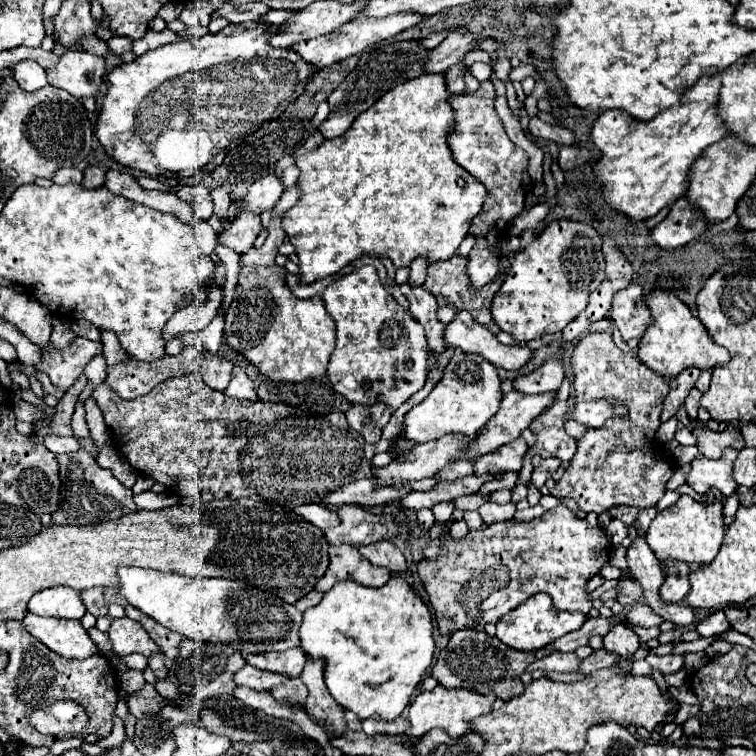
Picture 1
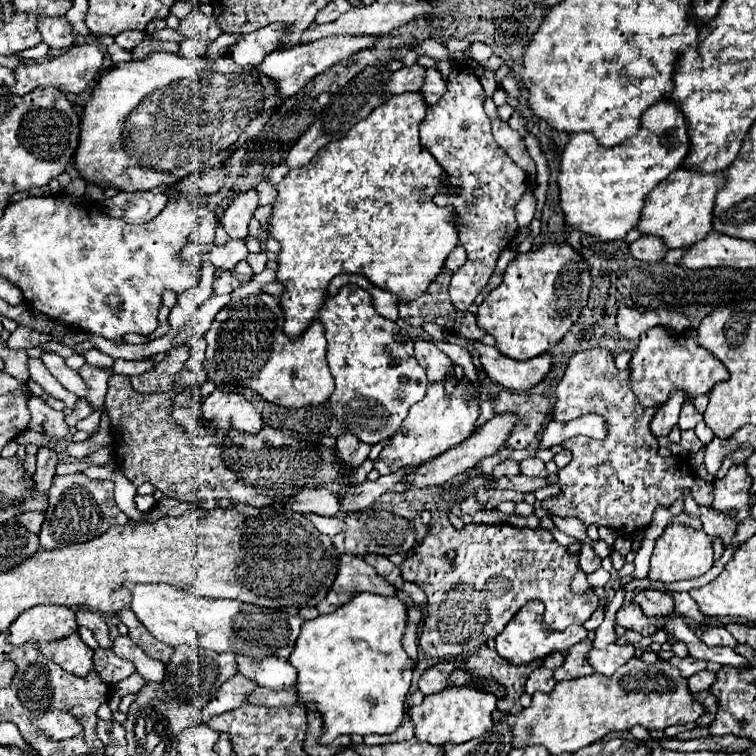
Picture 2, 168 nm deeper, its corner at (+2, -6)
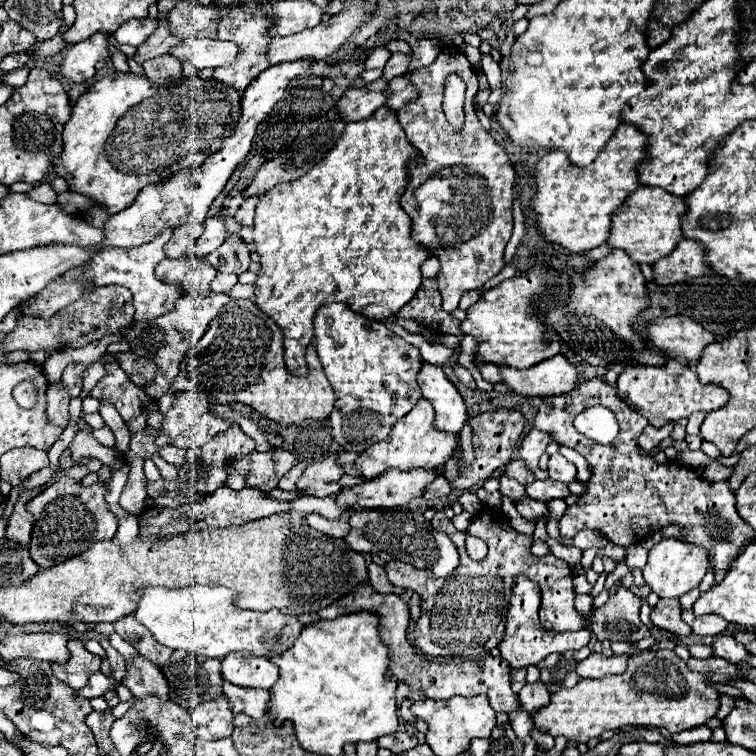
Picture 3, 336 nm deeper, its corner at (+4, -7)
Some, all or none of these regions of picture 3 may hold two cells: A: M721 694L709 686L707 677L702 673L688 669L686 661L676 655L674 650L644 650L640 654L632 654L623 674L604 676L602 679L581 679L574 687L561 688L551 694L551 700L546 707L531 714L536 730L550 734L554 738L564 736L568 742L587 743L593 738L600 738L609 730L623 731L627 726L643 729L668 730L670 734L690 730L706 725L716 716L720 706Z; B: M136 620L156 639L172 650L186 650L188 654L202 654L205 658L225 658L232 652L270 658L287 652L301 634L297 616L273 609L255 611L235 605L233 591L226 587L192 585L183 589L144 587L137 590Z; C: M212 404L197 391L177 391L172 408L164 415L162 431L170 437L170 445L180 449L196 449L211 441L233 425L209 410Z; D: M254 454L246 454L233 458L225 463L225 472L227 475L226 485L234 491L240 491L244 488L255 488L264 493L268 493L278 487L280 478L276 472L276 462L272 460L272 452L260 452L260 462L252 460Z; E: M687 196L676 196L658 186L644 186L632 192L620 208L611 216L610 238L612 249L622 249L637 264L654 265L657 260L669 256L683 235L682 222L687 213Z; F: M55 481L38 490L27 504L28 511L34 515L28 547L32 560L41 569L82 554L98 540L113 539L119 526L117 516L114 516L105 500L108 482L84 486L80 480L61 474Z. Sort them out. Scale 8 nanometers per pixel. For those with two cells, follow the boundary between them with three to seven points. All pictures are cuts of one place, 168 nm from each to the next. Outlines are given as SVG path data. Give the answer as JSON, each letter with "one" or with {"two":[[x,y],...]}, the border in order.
{"A":"one","B":"one","C":"one","D":"one","E":"one","F":"one"}

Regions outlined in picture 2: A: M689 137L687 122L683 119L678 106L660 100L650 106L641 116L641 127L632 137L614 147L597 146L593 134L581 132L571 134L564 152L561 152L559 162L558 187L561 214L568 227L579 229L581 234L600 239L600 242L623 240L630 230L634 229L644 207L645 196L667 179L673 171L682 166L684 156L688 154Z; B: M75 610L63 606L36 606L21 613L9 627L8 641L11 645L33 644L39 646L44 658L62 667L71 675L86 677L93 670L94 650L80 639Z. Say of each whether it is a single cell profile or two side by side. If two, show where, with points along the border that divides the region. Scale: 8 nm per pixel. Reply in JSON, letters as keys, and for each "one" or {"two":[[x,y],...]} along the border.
{"A":"one","B":{"two":[[76,633],[69,634],[57,641],[43,642],[39,646]]}}

